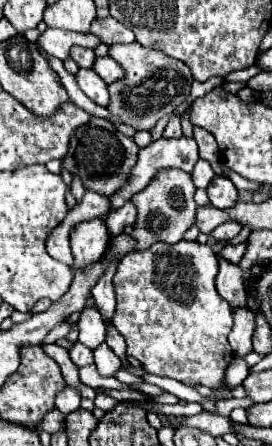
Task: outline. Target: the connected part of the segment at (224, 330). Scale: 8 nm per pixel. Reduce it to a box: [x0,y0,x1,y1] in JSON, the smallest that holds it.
[112,240,234,388]

